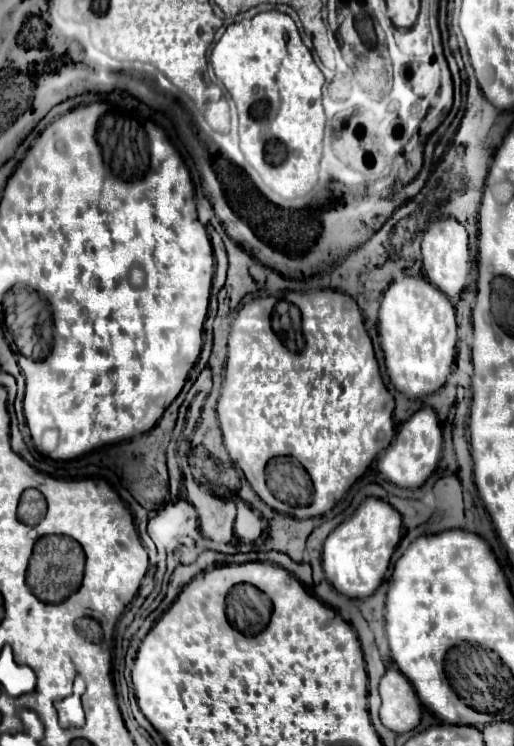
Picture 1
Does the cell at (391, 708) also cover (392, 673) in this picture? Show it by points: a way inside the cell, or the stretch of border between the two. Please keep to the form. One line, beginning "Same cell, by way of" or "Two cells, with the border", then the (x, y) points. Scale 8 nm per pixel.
Same cell, by way of (402, 691)

